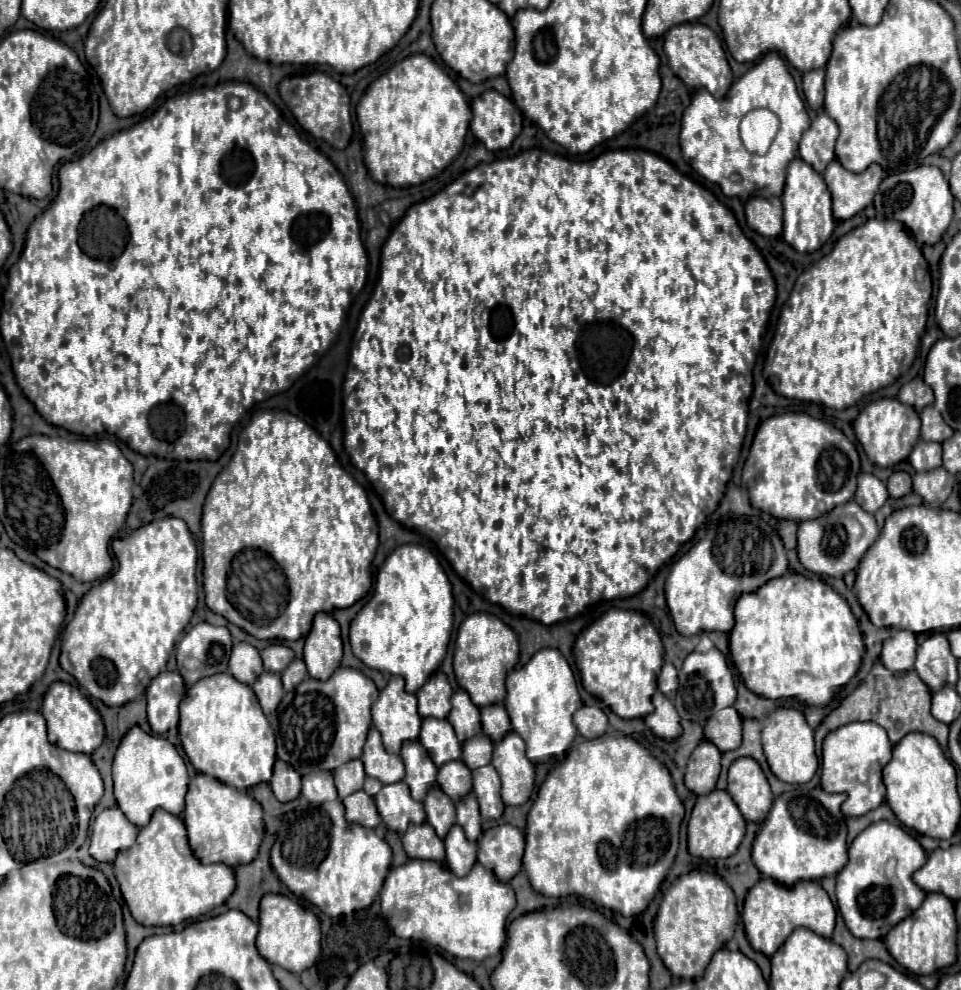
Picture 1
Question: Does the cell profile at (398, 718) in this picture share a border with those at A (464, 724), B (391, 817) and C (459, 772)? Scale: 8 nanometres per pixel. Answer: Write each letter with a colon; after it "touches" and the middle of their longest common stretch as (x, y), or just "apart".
A: apart
B: apart
C: apart

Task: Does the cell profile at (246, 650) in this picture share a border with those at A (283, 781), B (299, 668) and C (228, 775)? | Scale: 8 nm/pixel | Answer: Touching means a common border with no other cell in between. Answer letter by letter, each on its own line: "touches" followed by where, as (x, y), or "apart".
A: apart
B: apart
C: touches (239, 679)

